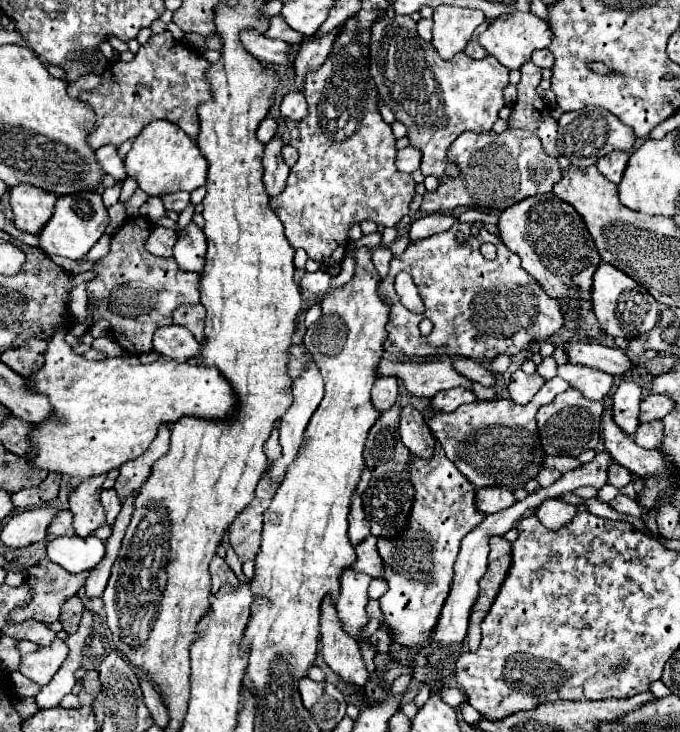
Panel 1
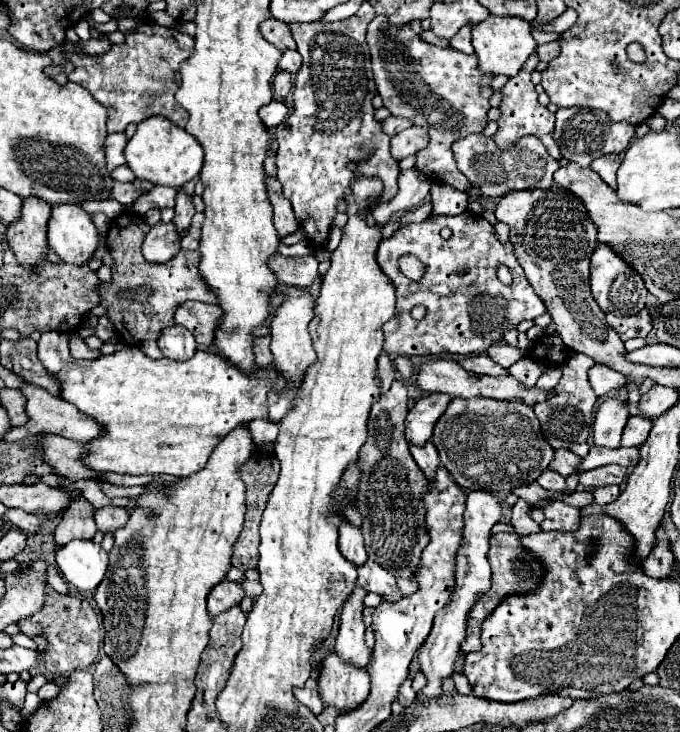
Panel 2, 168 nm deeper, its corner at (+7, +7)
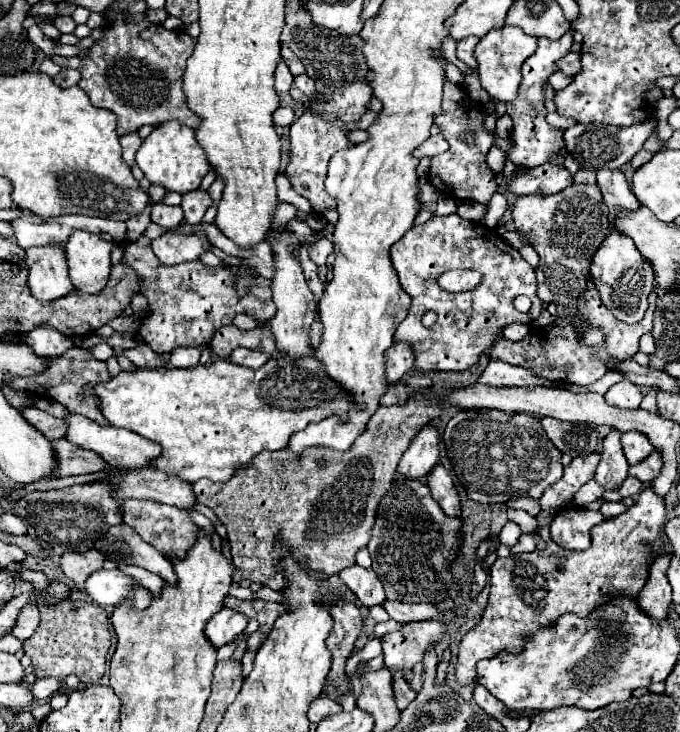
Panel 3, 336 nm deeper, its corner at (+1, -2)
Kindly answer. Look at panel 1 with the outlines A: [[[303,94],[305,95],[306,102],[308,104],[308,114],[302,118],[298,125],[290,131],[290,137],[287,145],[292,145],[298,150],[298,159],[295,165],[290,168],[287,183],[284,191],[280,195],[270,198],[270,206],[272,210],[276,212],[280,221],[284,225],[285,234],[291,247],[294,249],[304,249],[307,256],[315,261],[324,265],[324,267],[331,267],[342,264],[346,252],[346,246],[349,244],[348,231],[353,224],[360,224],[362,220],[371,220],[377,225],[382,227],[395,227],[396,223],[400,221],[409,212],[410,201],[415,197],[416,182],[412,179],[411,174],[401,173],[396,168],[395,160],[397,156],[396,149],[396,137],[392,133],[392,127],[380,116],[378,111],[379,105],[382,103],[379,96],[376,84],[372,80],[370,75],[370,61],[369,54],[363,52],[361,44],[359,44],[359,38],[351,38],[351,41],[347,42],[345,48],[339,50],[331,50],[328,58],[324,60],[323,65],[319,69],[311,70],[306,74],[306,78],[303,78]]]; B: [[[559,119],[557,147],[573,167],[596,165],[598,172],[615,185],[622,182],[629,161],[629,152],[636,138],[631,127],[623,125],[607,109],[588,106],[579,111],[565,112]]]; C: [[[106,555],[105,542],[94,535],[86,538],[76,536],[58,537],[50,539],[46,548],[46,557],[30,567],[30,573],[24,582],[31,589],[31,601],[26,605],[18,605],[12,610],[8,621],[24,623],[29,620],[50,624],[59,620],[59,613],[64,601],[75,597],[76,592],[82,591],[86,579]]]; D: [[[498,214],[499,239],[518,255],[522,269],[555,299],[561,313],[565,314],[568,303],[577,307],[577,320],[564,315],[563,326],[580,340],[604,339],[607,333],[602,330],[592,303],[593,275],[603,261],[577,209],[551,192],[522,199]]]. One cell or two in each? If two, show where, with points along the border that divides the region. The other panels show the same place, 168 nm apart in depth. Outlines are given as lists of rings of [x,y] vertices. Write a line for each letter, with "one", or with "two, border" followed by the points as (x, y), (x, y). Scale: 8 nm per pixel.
A: one
B: two, border (628, 153), (613, 150), (602, 156), (596, 164)
C: two, border (46, 558), (49, 558), (70, 573), (89, 572)
D: one

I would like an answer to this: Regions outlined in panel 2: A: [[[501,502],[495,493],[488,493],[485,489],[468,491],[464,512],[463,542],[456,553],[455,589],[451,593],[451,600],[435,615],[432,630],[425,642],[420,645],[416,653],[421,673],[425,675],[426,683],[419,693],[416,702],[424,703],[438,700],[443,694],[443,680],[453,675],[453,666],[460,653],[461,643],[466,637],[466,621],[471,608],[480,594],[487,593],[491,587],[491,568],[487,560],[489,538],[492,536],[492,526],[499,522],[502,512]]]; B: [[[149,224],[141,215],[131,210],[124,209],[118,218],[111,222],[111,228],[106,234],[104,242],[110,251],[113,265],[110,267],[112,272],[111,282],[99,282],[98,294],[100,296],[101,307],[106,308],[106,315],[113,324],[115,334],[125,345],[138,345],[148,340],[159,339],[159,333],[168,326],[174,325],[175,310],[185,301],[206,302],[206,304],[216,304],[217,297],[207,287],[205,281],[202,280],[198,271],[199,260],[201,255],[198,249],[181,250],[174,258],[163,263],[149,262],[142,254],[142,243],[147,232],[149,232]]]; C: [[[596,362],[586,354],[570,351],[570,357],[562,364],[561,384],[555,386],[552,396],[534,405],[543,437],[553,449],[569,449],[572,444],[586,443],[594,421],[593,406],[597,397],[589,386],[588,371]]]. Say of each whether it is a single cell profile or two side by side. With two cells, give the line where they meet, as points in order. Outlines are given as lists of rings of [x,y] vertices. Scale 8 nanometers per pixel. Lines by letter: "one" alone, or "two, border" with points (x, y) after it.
A: one
B: one
C: one

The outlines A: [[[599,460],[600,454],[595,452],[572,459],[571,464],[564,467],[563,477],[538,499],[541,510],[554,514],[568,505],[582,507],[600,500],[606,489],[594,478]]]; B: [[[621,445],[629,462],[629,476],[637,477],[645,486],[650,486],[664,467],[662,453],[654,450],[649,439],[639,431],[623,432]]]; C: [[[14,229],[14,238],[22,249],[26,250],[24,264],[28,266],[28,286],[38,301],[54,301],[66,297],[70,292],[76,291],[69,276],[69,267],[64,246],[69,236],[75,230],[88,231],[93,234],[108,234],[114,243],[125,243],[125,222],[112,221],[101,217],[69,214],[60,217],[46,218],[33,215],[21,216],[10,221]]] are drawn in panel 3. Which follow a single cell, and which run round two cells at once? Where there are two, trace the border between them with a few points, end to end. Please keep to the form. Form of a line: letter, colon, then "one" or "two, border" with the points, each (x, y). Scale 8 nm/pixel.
A: two, border (594, 479), (587, 480), (572, 495), (571, 501), (573, 504)
B: two, border (654, 450), (645, 458), (630, 466)
C: two, border (63, 247), (60, 245), (36, 245), (25, 249)

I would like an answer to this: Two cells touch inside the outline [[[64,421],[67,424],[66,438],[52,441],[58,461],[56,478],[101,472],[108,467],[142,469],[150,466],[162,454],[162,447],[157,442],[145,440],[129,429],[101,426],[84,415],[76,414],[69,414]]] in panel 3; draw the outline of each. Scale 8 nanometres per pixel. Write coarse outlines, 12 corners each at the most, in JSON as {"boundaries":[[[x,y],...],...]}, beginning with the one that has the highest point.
{"boundaries":[[[69,414],[66,439],[110,468],[142,469],[162,454],[129,429]],[[53,440],[56,478],[101,472],[98,453]]]}

